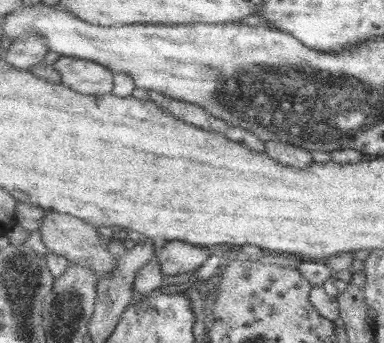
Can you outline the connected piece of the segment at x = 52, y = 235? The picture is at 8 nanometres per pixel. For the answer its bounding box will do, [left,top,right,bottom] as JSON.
[39,210,119,279]

